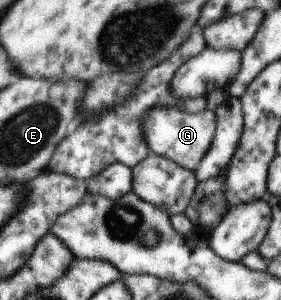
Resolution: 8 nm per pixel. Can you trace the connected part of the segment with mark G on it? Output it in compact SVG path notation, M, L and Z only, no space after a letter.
M152 107L144 119L141 129L145 141L152 153L173 160L177 165L194 171L197 164L211 147L216 130L216 115L214 111L204 109L199 113L189 113L174 107Z

